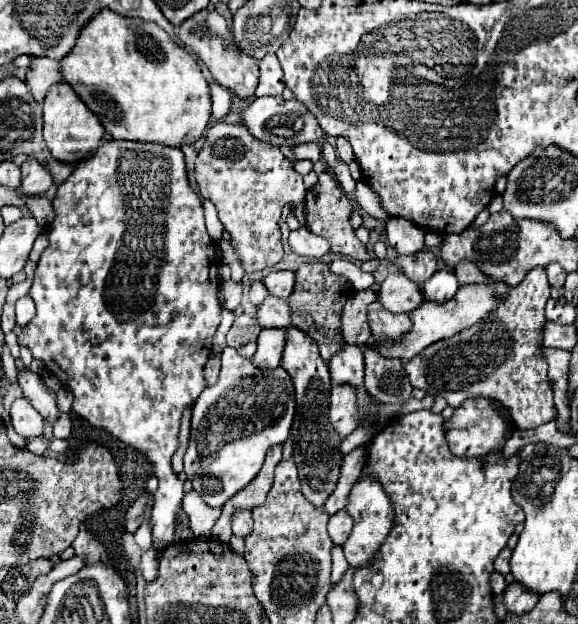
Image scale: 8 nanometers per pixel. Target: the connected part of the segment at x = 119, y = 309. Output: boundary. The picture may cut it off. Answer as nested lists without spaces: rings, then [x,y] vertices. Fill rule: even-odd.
[[[115,139],[107,141],[101,149],[97,149],[97,153],[91,159],[79,163],[79,167],[75,169],[75,175],[71,175],[65,183],[59,185],[57,195],[55,195],[55,211],[57,215],[53,223],[47,227],[49,247],[41,253],[37,261],[37,267],[33,273],[33,285],[29,291],[29,295],[35,301],[37,313],[19,333],[19,345],[27,347],[35,359],[43,361],[45,367],[61,381],[61,385],[73,393],[75,397],[73,411],[79,417],[87,419],[93,427],[109,431],[113,437],[117,437],[125,445],[143,453],[145,459],[153,465],[153,473],[159,479],[159,487],[153,493],[155,505],[151,511],[151,525],[153,525],[153,541],[157,543],[157,551],[161,551],[175,541],[175,517],[179,513],[179,507],[185,495],[183,481],[179,481],[177,475],[171,471],[171,457],[179,447],[181,415],[189,405],[195,403],[195,399],[207,387],[203,367],[211,355],[213,335],[221,323],[223,305],[219,299],[217,249],[205,229],[201,199],[189,187],[185,159],[183,159],[181,149],[177,147],[163,147],[157,143],[137,143],[137,141],[115,141]]]

